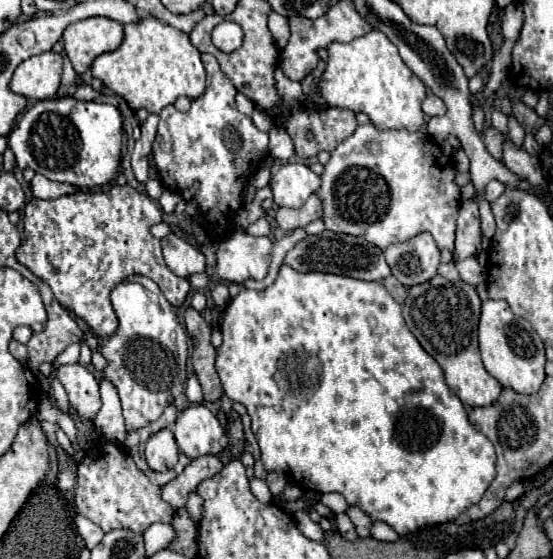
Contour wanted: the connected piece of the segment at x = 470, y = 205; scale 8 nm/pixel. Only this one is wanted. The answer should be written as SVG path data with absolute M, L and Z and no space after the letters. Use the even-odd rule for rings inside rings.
M475 200L461 202L457 218L457 238L455 238L455 260L465 260L477 254L481 244L481 224Z

